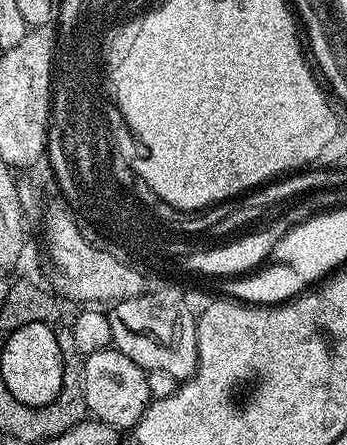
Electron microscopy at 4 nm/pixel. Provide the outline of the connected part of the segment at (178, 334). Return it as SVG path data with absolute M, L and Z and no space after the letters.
M175 286L148 289L141 296L114 303L106 311L113 328L111 341L145 371L169 372L177 380L192 378L197 368L197 314Z

